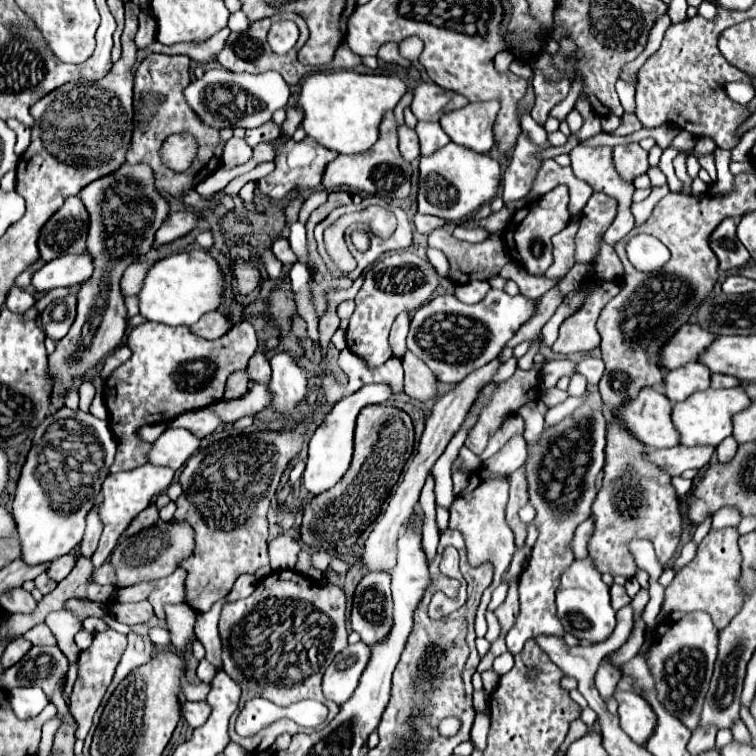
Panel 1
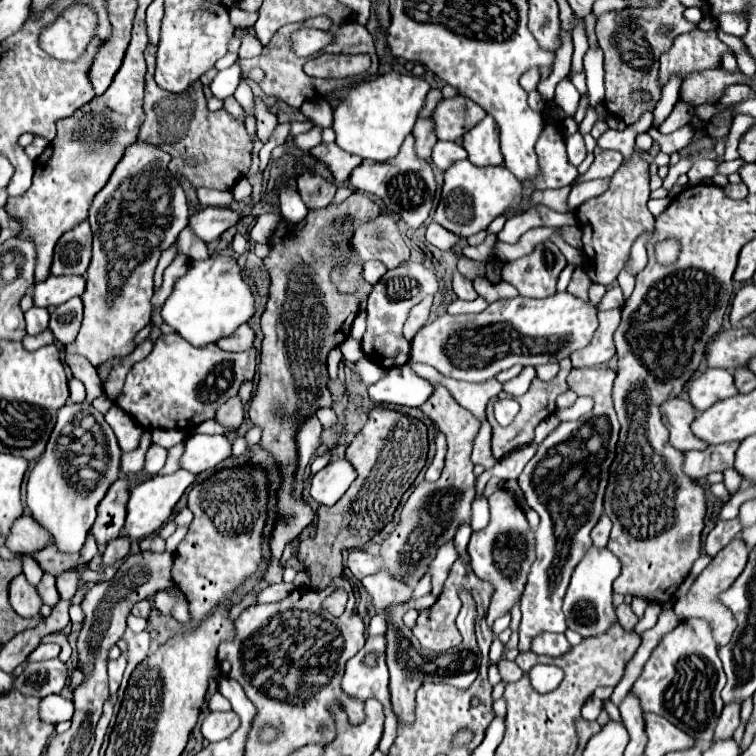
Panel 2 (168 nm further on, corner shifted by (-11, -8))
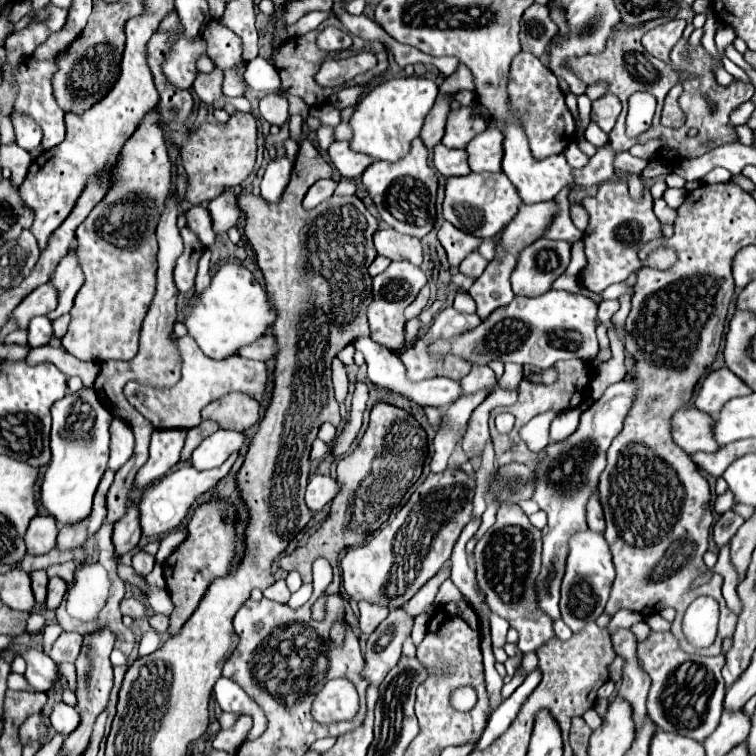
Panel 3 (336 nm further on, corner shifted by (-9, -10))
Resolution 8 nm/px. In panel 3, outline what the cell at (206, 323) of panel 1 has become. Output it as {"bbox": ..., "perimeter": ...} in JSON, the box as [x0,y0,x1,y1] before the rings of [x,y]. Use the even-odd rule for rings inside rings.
{"bbox":[238,334,278,362],"perimeter":[[[268,334],[266,338],[260,338],[254,346],[244,346],[244,350],[238,352],[244,358],[252,358],[252,360],[262,360],[268,362],[278,354],[278,344],[276,340]]]}

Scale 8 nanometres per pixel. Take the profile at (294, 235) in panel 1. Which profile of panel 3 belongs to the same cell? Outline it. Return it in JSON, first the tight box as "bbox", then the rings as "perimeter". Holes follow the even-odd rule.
{"bbox":[262,154,292,200],"perimeter":[[[286,154],[270,160],[262,178],[262,196],[266,200],[278,200],[282,196],[282,190],[290,180],[290,170],[292,170],[292,162]]]}

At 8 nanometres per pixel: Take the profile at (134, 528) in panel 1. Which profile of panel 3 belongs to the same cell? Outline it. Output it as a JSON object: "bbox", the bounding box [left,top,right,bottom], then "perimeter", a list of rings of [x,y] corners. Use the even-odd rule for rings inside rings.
{"bbox":[132,552,154,578],"perimeter":[[[146,552],[134,554],[134,558],[132,558],[132,568],[134,568],[134,572],[136,572],[138,576],[146,578],[146,576],[152,572],[152,568],[154,568],[154,556],[150,556],[150,554],[146,554]]]}

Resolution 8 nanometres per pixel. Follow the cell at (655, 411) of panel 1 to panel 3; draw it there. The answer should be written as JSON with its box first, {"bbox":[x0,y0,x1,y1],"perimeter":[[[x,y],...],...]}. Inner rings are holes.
{"bbox":[672,408,720,452],"perimeter":[[[682,408],[672,418],[672,438],[686,452],[716,452],[720,446],[714,438],[714,418],[698,408]]]}

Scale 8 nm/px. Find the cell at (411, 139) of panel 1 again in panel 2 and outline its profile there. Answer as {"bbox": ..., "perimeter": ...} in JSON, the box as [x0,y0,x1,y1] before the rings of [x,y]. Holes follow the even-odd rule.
{"bbox":[412,118,436,160],"perimeter":[[[426,118],[426,120],[416,120],[414,124],[414,130],[412,130],[412,136],[416,138],[416,154],[422,158],[422,160],[430,160],[430,152],[432,152],[432,146],[436,144],[436,134],[432,132],[432,120]]]}

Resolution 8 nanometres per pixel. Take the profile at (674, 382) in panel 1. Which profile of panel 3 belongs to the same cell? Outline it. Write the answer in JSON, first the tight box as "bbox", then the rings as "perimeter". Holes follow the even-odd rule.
{"bbox":[696,368,752,416],"perimeter":[[[720,368],[720,370],[710,372],[704,378],[704,382],[698,390],[698,396],[696,396],[696,408],[710,416],[716,416],[728,400],[746,396],[746,394],[752,394],[752,388],[746,386],[728,368]]]}

